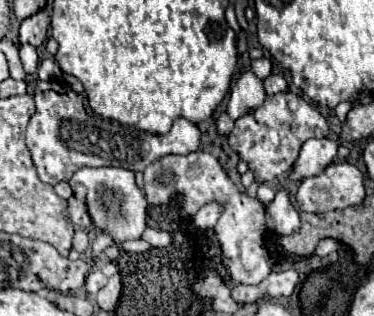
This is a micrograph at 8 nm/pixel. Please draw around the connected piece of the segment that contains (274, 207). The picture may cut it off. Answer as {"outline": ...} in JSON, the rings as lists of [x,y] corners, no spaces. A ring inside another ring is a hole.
{"outline":[[[279,189],[275,201],[267,207],[267,227],[279,235],[291,235],[299,229],[299,213],[293,207],[287,189]]]}

